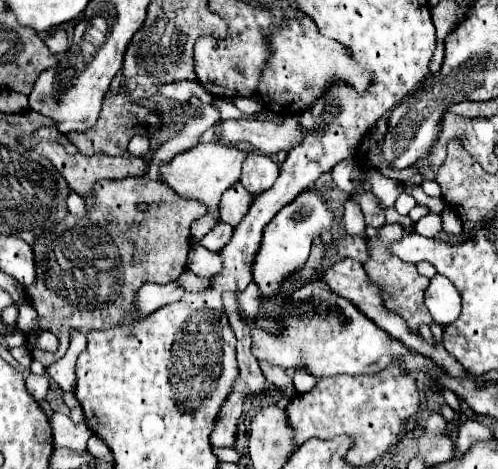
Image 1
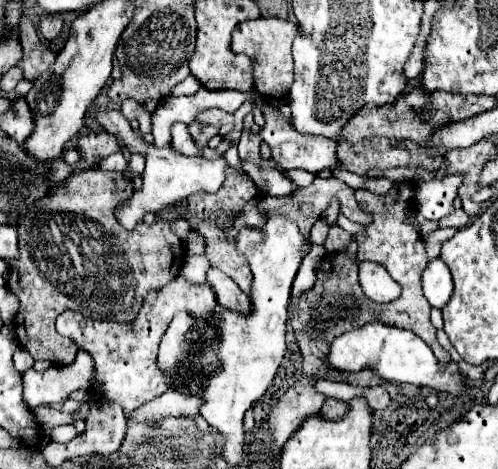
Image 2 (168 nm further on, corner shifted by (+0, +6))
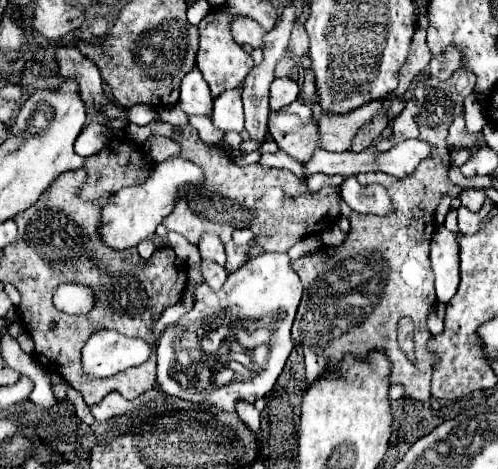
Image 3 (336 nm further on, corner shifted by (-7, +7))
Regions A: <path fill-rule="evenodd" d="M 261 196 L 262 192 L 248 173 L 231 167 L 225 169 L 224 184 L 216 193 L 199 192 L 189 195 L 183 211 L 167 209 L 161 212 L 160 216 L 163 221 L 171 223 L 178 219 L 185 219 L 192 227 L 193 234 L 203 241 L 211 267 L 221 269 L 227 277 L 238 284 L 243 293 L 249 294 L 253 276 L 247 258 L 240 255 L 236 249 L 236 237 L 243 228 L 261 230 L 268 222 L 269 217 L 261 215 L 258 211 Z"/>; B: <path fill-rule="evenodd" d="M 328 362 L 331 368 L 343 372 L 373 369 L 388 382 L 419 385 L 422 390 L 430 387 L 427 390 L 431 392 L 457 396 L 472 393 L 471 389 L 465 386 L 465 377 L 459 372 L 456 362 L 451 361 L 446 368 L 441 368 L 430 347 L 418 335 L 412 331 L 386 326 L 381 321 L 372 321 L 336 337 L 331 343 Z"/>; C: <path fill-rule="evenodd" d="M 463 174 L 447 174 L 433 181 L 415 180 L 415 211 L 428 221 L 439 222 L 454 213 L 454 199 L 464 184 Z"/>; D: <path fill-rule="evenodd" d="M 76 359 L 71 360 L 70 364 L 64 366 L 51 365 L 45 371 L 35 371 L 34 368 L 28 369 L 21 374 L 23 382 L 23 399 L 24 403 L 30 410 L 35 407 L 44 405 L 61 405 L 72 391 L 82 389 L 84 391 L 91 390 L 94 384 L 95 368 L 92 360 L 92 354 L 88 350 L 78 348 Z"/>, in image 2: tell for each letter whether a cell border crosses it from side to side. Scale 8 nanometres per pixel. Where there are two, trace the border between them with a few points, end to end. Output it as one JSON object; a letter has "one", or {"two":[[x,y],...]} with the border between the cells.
{"A":"one","B":"one","C":"one","D":"one"}

